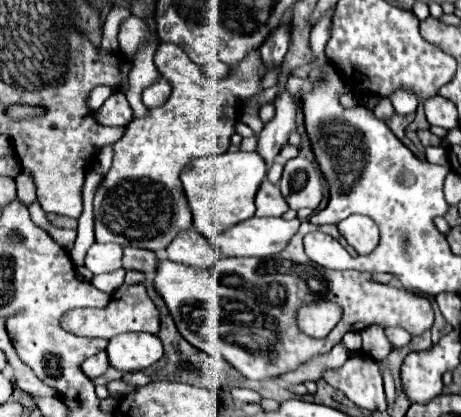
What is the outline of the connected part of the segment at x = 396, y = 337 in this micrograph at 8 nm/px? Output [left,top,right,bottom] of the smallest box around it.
[388,328,410,348]

